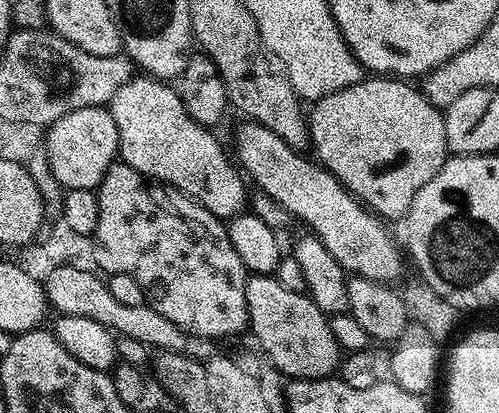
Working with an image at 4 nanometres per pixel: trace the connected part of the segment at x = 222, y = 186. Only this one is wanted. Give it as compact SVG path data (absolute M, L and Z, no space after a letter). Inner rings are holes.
M147 74L133 75L122 86L110 102L110 111L114 126L118 126L118 156L123 163L129 164L136 172L141 172L148 179L162 184L169 184L179 192L185 192L210 214L221 218L239 216L245 211L250 200L250 188L242 175L241 169L224 153L220 140L211 127L204 127L187 113L182 98L171 83L155 79Z

